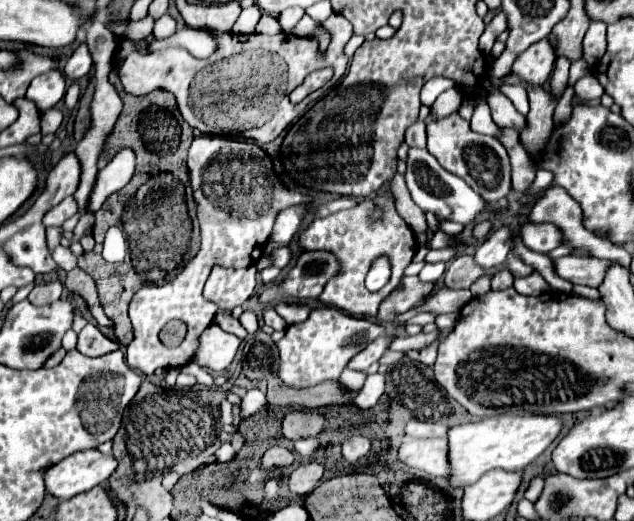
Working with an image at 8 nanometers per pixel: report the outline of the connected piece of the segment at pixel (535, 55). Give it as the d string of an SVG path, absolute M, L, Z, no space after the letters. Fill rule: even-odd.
M544 38L542 42L532 44L530 48L516 58L512 64L512 74L516 74L522 82L526 82L532 88L544 86L544 82L550 78L550 72L554 68L554 50L550 42Z

